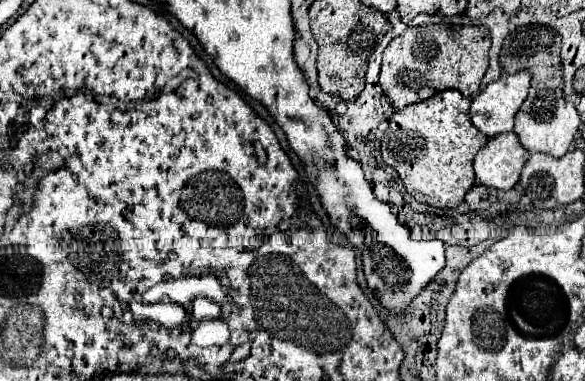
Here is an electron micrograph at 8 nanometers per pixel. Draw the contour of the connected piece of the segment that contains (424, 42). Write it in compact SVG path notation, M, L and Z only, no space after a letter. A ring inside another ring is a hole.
M432 24L408 28L402 36L392 38L384 50L380 86L396 110L448 88L460 90L470 98L480 90L480 82L488 70L488 50L490 34L486 26Z

